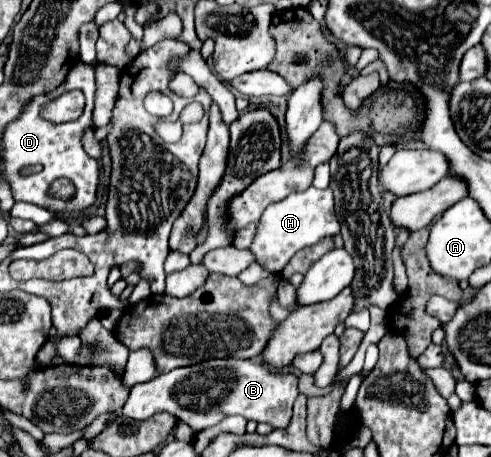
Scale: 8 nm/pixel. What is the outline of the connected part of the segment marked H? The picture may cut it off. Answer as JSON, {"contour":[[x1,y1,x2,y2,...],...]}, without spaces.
{"contour":[[309,186,303,192,293,192,281,202,271,204,259,222,259,232,251,244,251,252,255,254,255,260,271,274,279,274,283,266,289,262,289,258,317,242,321,242,325,236,339,234,339,220,335,214,335,202,333,202,333,190,325,188,319,190,315,186]]}

